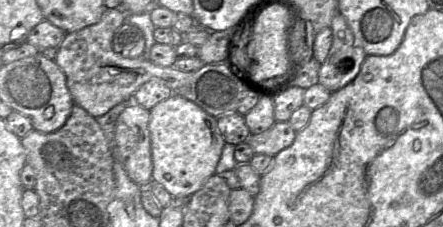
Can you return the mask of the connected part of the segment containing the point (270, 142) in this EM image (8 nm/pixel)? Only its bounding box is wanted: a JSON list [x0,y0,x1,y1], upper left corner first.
[249,122,296,156]

